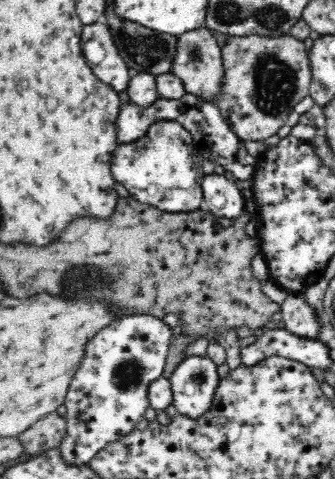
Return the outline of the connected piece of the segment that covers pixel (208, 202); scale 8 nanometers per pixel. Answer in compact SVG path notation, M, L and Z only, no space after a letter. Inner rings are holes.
M207 174L203 181L205 208L216 218L237 221L246 215L247 200L223 174Z

